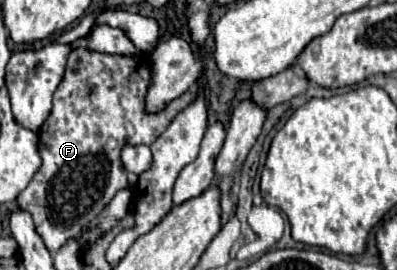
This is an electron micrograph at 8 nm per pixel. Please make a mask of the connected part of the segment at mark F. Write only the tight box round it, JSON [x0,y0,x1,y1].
[17,47,197,253]

